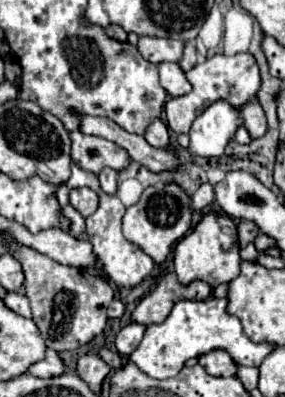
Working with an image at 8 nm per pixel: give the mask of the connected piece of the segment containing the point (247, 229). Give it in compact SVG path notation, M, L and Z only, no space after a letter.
M240 221L240 225L238 225L238 241L240 241L242 247L252 243L256 239L256 235L258 235L258 227L254 223Z

